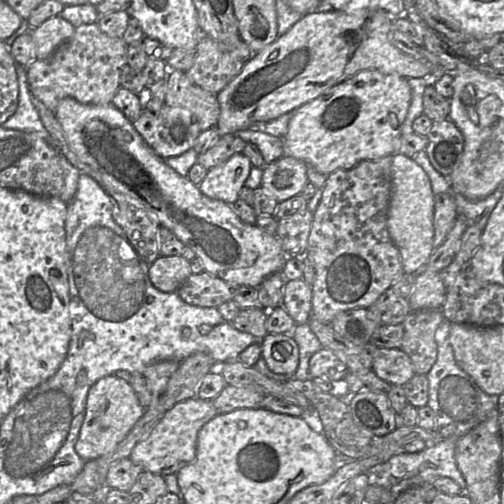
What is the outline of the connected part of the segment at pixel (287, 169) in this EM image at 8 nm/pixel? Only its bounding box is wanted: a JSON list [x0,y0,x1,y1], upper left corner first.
[261,155,309,203]

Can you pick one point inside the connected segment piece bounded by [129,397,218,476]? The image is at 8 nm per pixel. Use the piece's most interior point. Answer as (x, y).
(171, 444)

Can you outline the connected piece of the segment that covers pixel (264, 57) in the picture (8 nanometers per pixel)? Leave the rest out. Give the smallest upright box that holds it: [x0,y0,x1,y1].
[216,9,431,137]

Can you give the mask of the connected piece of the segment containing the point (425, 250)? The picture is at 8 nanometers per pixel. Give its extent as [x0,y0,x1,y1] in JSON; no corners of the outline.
[387,152,435,275]

